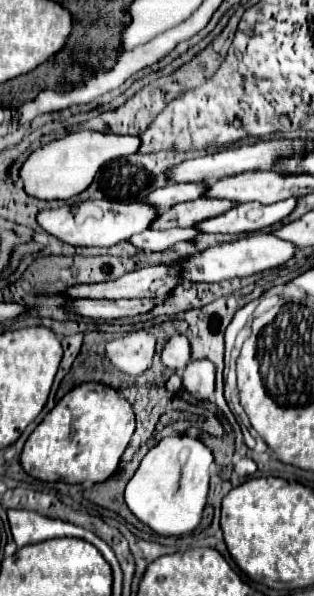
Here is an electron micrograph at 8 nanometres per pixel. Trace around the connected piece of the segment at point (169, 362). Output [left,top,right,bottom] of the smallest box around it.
[161,334,191,376]

